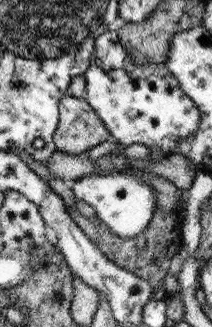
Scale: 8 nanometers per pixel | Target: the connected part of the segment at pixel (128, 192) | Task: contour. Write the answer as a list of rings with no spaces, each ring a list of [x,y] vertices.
[[[115,173],[114,176],[89,176],[76,180],[71,183],[71,191],[76,200],[82,200],[92,205],[96,209],[96,216],[116,235],[121,238],[132,238],[142,234],[152,220],[152,215],[156,209],[155,192],[143,182],[135,179],[133,173]]]

